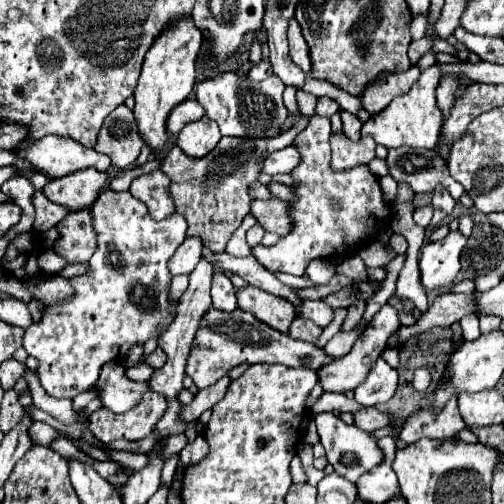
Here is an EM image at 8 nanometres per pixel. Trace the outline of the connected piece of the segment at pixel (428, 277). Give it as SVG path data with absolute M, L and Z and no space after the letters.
M449 231L447 237L429 243L421 251L419 267L421 281L429 289L449 287L459 271L459 255L467 245L467 237L461 231Z

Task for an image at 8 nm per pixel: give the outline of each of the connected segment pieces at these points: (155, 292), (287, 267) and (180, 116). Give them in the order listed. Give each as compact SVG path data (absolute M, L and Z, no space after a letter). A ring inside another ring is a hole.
M109 187L99 193L91 213L91 225L97 233L97 251L89 259L87 273L71 277L69 285L75 289L73 297L63 299L53 307L45 307L43 317L39 321L33 321L25 329L23 337L25 351L39 361L37 375L41 387L51 397L73 399L79 393L91 391L97 385L99 373L105 363L121 361L135 345L143 345L149 339L159 341L159 337L165 333L165 327L169 327L169 323L175 319L179 307L179 301L173 301L169 297L173 275L169 275L167 261L187 235L185 219L179 213L173 213L169 215L169 219L155 221L149 215L145 203L135 199L129 191L113 191Z
M313 115L309 125L295 137L295 147L301 155L301 163L289 173L293 177L291 191L295 199L289 199L291 231L273 247L253 247L255 259L269 271L285 271L291 275L303 275L305 267L313 259L329 259L349 253L351 247L373 239L381 227L391 223L393 211L383 197L379 179L371 173L369 165L353 167L349 171L333 171L329 167L331 123L327 117ZM351 235L355 237L349 241Z
M193 99L193 101L185 101L185 103L179 103L171 115L169 115L169 123L167 123L167 131L169 135L177 135L185 123L189 121L197 121L205 115L205 109Z

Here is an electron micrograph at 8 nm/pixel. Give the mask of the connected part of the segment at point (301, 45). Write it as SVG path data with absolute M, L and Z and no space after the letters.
M289 19L289 29L287 29L287 39L289 39L289 57L305 75L311 73L311 59L309 59L309 45L305 45L305 39L301 35L301 27L295 19Z

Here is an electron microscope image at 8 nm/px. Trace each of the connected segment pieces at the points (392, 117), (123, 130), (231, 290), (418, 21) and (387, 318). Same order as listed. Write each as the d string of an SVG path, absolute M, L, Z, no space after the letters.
M429 67L427 71L421 73L421 77L413 83L413 87L407 93L395 97L383 111L379 111L369 121L365 121L361 135L363 137L371 135L375 143L385 145L387 149L401 147L401 145L435 149L441 125L443 125L443 111L437 107L437 99L435 99L437 85L439 85L437 67Z
M127 105L113 109L99 133L99 141L95 149L111 157L113 165L119 169L129 167L141 153L143 139L137 135L135 115Z
M219 271L213 275L211 283L211 297L213 297L213 307L221 311L233 311L237 309L237 299L235 299L235 287L229 281L229 277Z
M420 15L412 20L410 24L410 34L412 40L419 40L425 35L429 20L427 15Z
M383 305L379 309L379 313L375 313L375 317L371 319L369 327L365 329L363 337L355 341L353 349L345 355L345 357L339 357L335 359L331 365L325 365L321 371L319 371L319 385L323 387L323 391L337 391L337 393L343 393L347 389L355 389L369 373L369 367L373 363L373 359L379 357L381 349L387 345L387 339L401 327L399 323L399 313L395 307L391 305Z

